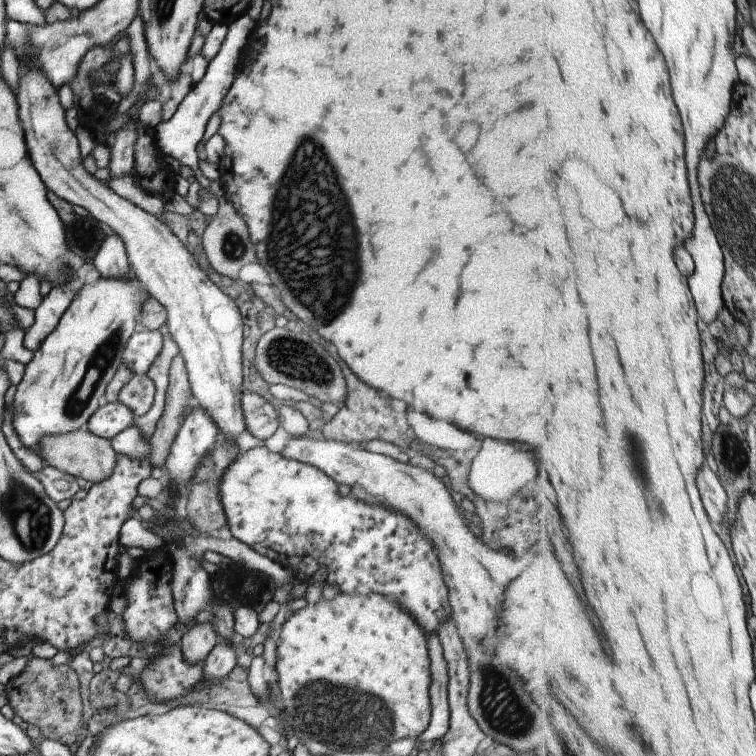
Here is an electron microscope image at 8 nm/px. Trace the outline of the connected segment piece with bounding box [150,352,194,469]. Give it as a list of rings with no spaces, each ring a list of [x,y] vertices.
[[[180,352],[171,361],[168,376],[169,386],[168,392],[166,392],[164,414],[158,421],[150,440],[152,468],[165,469],[166,460],[170,456],[172,444],[174,444],[184,416],[188,412],[188,406],[194,402],[186,365]]]

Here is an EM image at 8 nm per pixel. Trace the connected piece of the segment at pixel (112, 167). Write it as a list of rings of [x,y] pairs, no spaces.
[[[130,122],[122,130],[118,130],[115,138],[111,139],[112,152],[110,152],[110,164],[107,166],[109,178],[124,178],[132,174],[136,138],[138,134],[134,122]]]

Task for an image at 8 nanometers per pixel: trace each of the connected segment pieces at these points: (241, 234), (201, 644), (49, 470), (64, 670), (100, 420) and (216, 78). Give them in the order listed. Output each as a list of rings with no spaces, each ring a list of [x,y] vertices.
[[[220,196],[218,202],[218,212],[213,216],[210,226],[202,235],[202,248],[204,248],[210,266],[216,272],[219,272],[222,276],[228,276],[230,280],[236,280],[245,266],[258,262],[258,256],[256,256],[256,248],[250,240],[250,232],[248,232],[246,222],[236,212],[232,203],[228,202],[224,196]]]
[[[195,622],[190,624],[190,629],[181,638],[182,654],[192,664],[204,662],[218,640],[213,624]]]
[[[44,465],[40,472],[32,472],[32,476],[36,476],[40,480],[46,494],[54,502],[58,503],[66,499],[73,499],[82,494],[77,478],[70,474],[64,474],[60,470],[52,468],[52,466]]]
[[[28,655],[26,668],[21,674],[12,678],[5,684],[8,705],[16,716],[20,716],[24,722],[38,726],[41,734],[48,740],[62,742],[64,746],[71,748],[78,739],[78,730],[82,726],[82,698],[80,698],[80,686],[78,686],[78,676],[68,665],[52,664],[52,660]]]
[[[122,402],[107,403],[97,408],[88,420],[86,428],[96,436],[111,440],[118,436],[122,430],[130,428],[135,422],[134,412],[124,406]]]
[[[246,12],[231,22],[228,27],[228,34],[222,42],[222,48],[218,54],[208,64],[202,80],[198,84],[193,84],[190,92],[183,98],[178,105],[175,114],[166,122],[160,121],[156,129],[155,143],[161,152],[176,158],[180,164],[189,166],[193,171],[194,179],[196,179],[204,191],[208,191],[211,180],[206,178],[198,166],[198,155],[203,146],[203,137],[206,133],[206,124],[212,118],[215,112],[220,110],[222,100],[226,98],[226,94],[232,88],[236,65],[239,64],[239,54],[242,52],[244,45],[247,44],[248,38],[252,36],[255,30],[256,21],[252,20]]]

